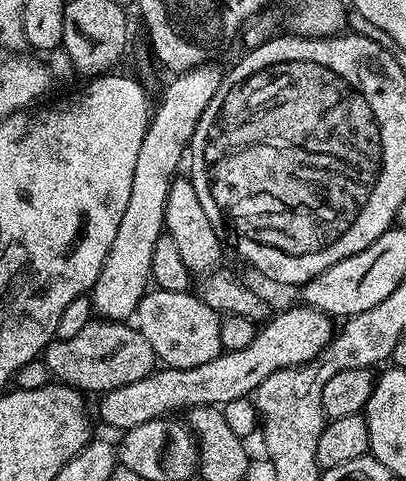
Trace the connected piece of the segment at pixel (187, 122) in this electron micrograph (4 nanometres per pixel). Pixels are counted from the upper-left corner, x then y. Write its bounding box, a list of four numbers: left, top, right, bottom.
[90,63,222,322]

